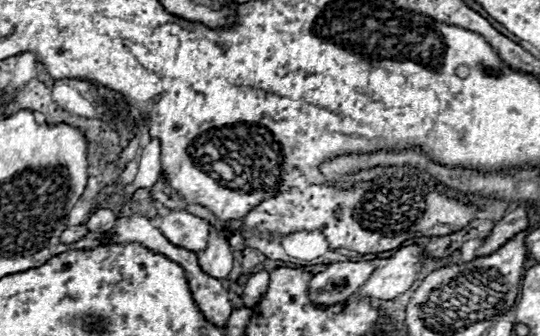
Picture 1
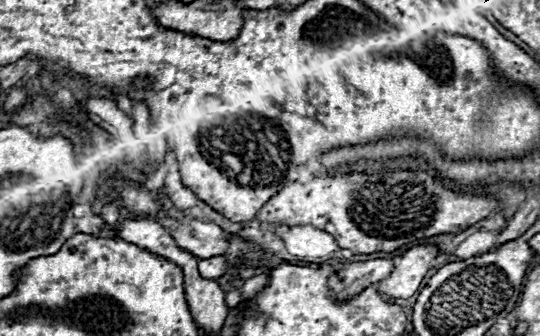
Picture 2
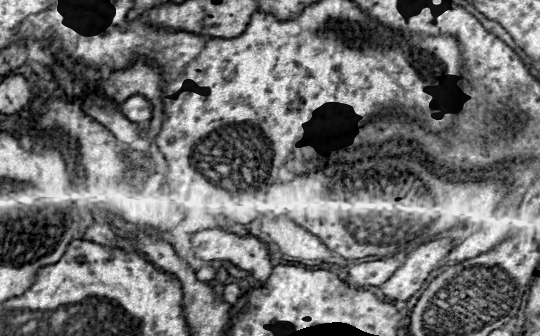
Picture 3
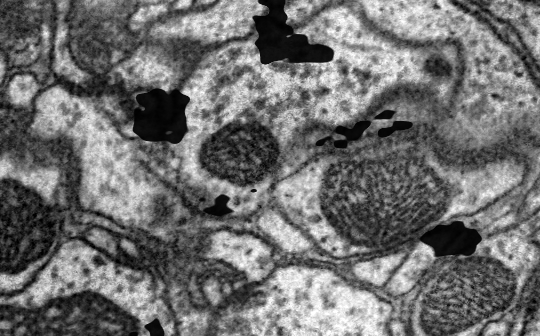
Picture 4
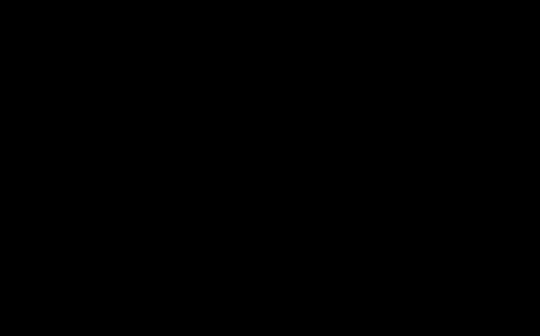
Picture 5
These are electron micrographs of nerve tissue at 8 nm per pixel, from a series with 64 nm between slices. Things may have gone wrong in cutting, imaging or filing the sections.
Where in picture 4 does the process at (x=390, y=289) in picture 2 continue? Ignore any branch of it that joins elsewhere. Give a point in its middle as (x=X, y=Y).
(x=425, y=253)

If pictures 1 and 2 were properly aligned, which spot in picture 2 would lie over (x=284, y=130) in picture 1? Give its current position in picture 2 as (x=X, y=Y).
(x=294, y=126)

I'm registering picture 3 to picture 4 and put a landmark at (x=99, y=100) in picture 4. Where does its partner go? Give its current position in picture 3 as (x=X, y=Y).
(x=91, y=103)

